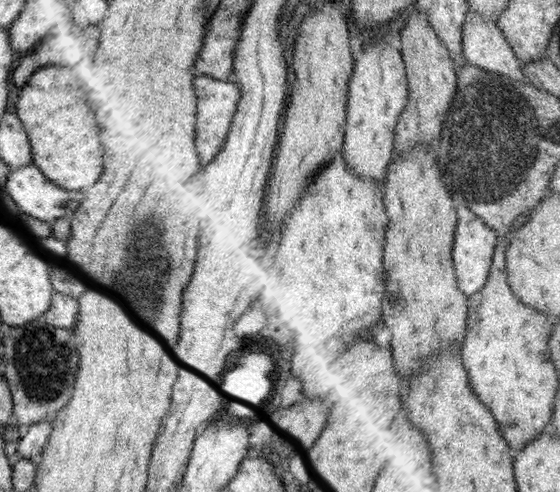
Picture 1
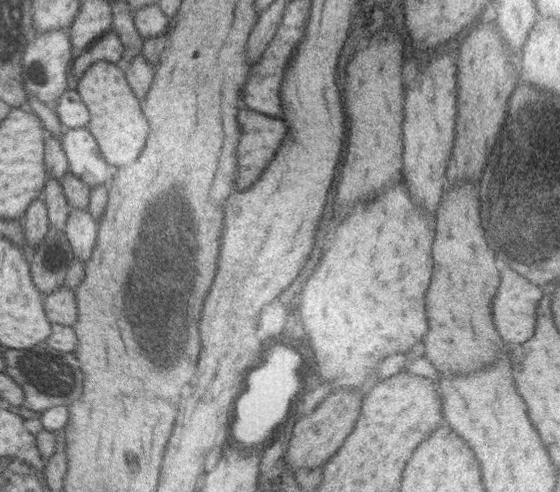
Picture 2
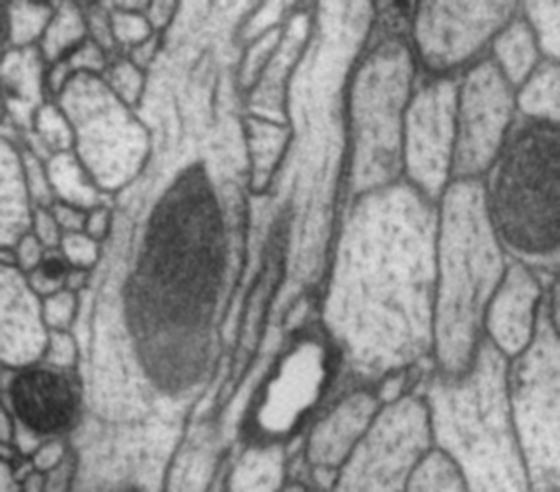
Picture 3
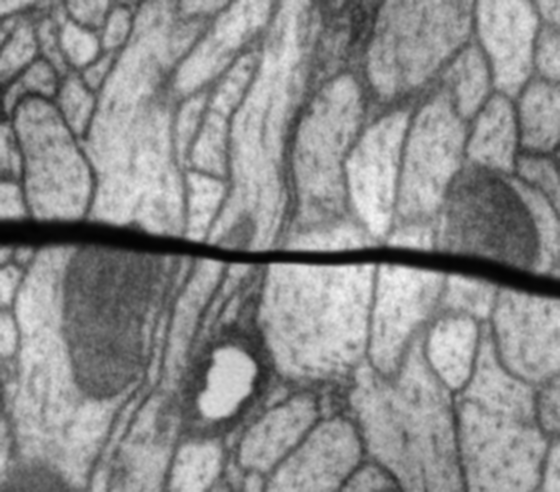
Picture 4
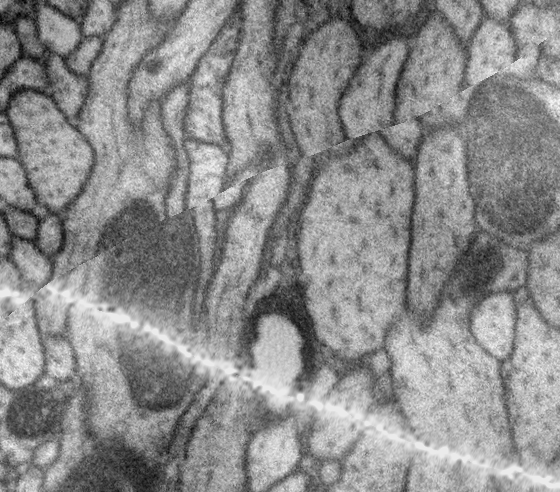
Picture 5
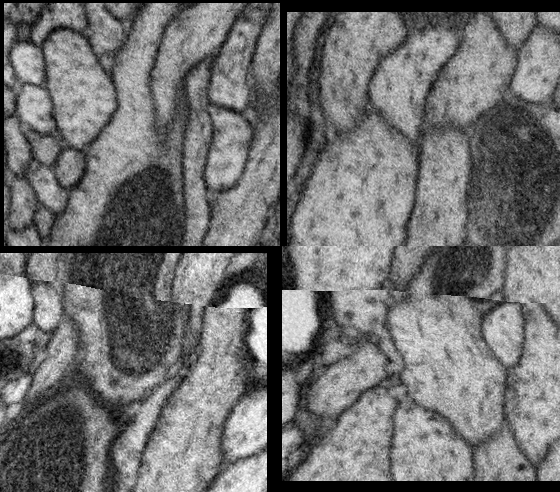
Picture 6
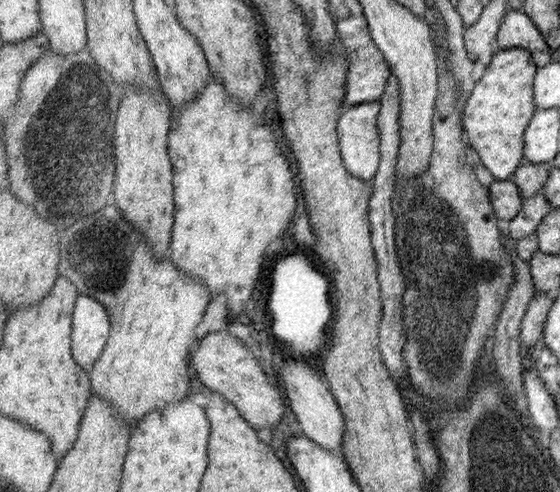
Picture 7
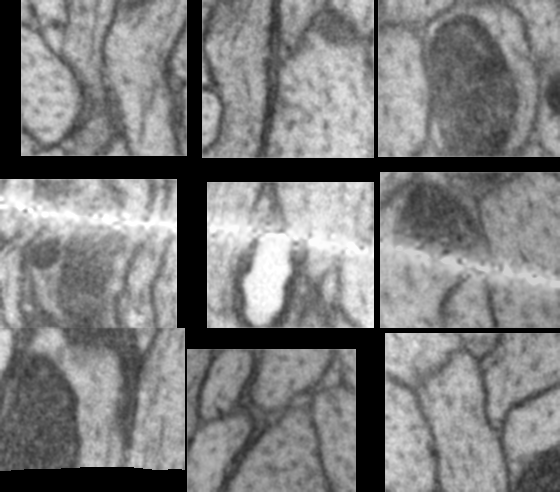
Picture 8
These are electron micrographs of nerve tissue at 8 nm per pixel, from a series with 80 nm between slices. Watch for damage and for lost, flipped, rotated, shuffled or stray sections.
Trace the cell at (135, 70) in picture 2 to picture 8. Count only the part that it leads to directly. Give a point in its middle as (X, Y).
(48, 7)

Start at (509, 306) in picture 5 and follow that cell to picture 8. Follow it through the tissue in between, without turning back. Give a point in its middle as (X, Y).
(468, 311)

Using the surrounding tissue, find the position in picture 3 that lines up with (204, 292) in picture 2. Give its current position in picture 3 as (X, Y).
(224, 293)

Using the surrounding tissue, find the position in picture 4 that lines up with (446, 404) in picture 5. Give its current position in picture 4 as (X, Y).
(397, 432)

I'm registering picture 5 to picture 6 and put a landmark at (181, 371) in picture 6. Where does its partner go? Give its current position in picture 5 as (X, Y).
(207, 397)

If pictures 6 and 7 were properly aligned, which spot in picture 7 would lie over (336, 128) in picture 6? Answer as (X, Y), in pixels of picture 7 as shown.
(252, 120)

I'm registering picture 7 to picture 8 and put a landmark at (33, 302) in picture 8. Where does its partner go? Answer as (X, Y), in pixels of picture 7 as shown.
(489, 323)

